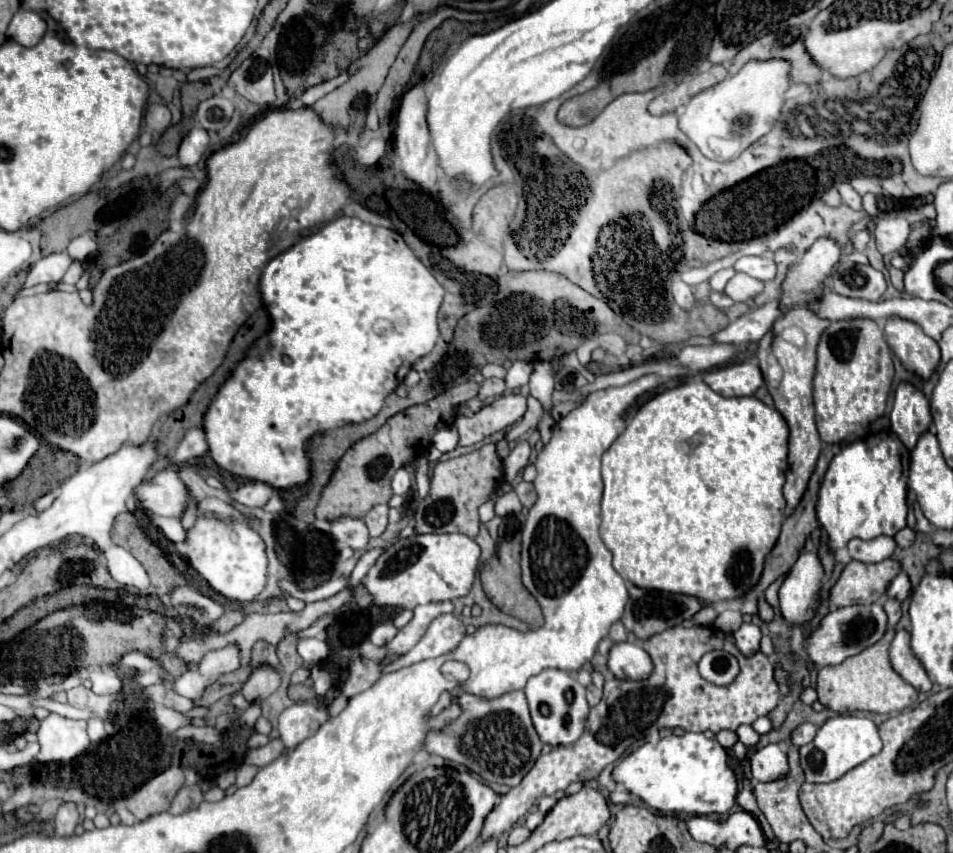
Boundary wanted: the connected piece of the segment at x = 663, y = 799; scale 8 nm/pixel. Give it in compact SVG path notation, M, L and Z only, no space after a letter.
M684 733L670 735L660 739L658 743L644 743L624 759L620 759L612 771L612 779L620 783L626 791L648 803L652 809L664 815L726 815L738 797L738 777L728 765L726 749L716 741L708 739L704 733Z

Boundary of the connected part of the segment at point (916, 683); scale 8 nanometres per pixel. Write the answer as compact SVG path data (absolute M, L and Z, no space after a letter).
M896 631L896 637L890 643L890 663L892 669L904 677L916 691L930 693L932 681L928 679L926 671L922 669L920 661L912 655L910 649L910 633L908 631Z

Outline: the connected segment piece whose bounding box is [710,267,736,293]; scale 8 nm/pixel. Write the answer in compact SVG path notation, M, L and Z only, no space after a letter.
M728 267L728 269L722 269L722 271L718 271L718 273L714 273L712 277L710 277L710 289L712 291L716 291L716 293L722 293L724 291L724 287L726 287L726 283L728 283L728 279L730 277L734 277L734 269L732 267Z

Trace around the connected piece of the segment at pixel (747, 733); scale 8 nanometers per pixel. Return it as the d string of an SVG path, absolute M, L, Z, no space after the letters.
M740 725L740 727L736 729L736 733L738 733L738 739L740 739L746 747L754 747L754 745L758 743L758 739L760 739L760 735L758 735L750 725Z

